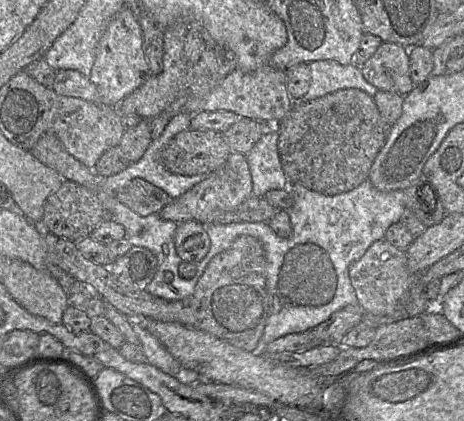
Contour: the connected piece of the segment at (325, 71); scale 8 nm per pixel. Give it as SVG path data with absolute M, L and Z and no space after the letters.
M317 60L308 63L311 80L301 101L310 101L340 89L356 88L370 96L378 89L366 81L361 68L354 64L342 65L334 60Z

